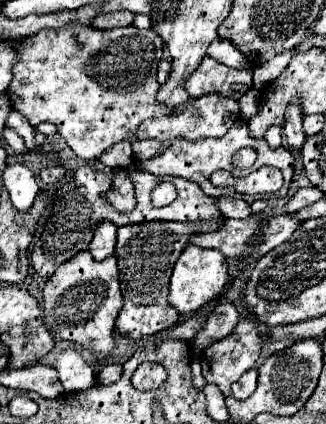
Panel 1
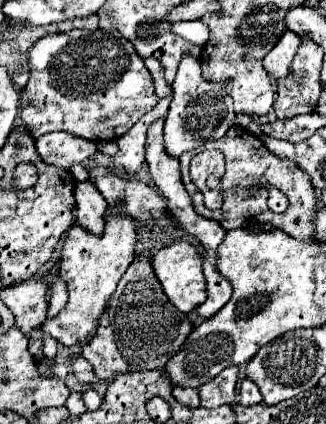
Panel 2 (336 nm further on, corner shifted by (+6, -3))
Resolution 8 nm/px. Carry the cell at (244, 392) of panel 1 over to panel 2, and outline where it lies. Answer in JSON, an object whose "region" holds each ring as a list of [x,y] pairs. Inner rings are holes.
{"region":[[[244,378],[240,384],[240,404],[242,406],[254,406],[260,402],[262,402],[262,394],[260,394],[258,386],[250,378]]]}

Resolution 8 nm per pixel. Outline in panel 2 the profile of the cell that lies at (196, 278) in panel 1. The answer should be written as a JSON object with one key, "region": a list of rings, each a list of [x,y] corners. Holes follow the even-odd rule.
{"region":[[[176,240],[164,248],[160,248],[154,256],[152,256],[152,268],[156,278],[160,280],[164,294],[168,296],[168,300],[182,310],[184,314],[194,310],[196,306],[200,306],[206,300],[206,282],[204,282],[204,274],[202,274],[202,256],[198,252],[198,248],[186,240]]]}

